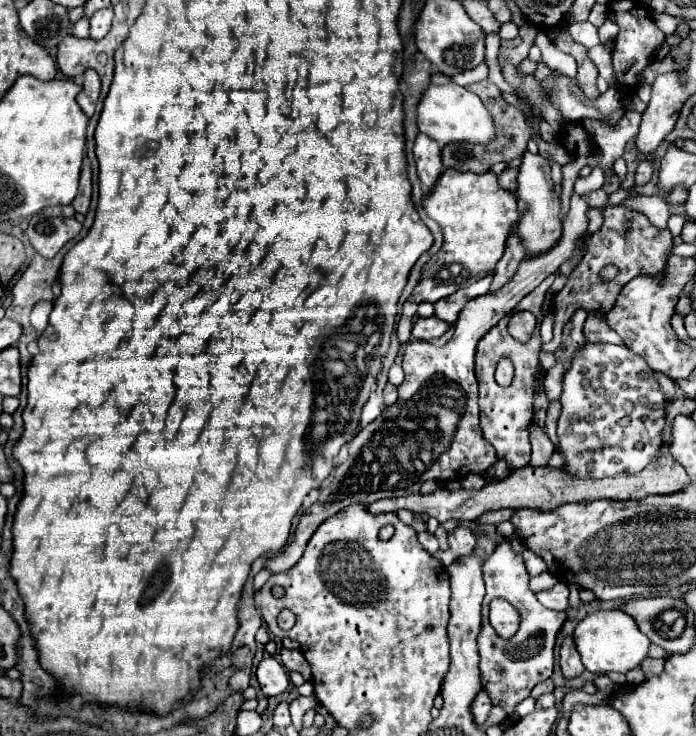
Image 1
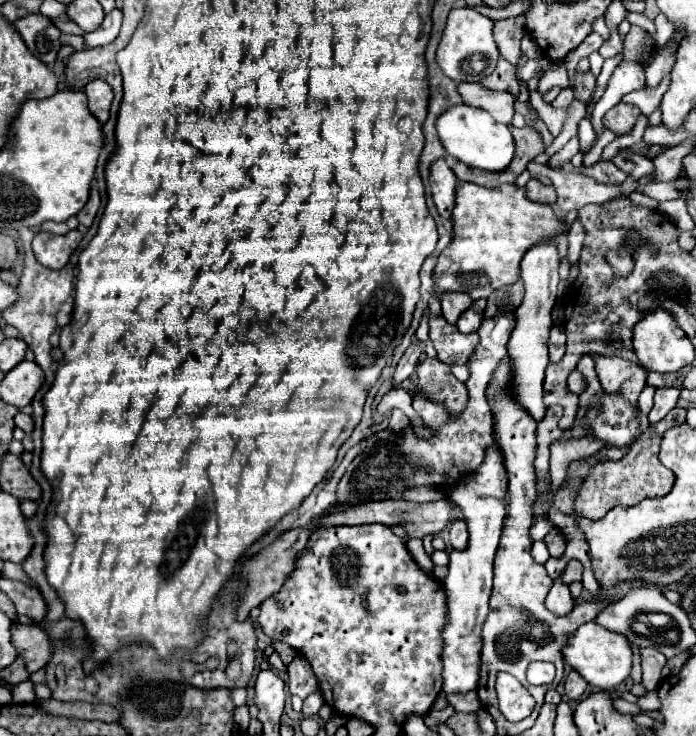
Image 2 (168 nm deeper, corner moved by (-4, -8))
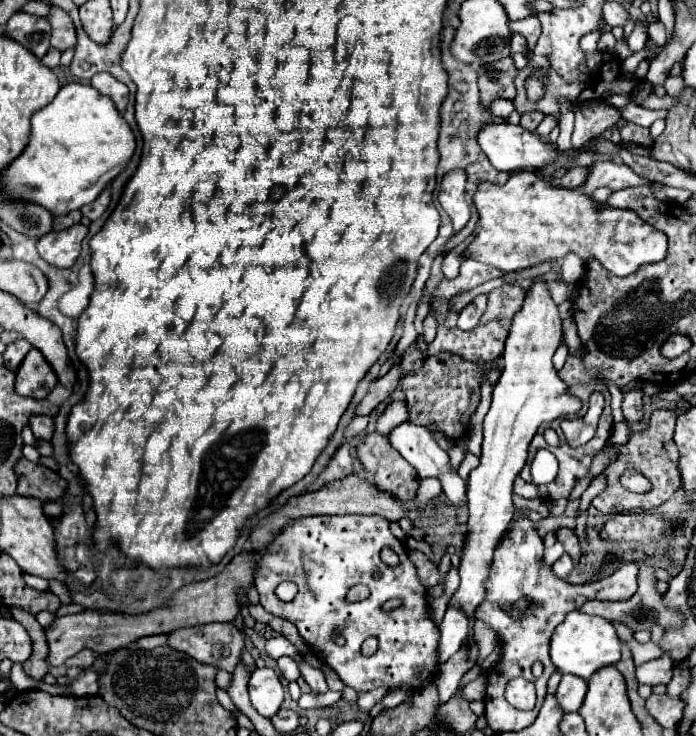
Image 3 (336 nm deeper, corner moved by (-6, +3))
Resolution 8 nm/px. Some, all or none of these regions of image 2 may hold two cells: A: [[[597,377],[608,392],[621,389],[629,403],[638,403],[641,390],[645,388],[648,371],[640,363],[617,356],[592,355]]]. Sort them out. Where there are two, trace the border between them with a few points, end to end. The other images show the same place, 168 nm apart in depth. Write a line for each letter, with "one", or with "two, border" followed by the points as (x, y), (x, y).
A: one

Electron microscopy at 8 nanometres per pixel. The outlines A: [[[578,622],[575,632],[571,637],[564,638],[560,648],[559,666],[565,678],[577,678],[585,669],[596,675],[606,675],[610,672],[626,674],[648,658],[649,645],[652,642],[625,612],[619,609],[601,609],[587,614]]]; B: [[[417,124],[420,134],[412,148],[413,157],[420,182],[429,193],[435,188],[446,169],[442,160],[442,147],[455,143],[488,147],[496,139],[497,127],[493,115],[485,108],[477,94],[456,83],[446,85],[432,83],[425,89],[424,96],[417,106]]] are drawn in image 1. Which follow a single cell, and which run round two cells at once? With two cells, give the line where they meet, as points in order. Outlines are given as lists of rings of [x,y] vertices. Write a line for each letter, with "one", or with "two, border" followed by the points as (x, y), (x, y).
A: two, border (572, 636), (577, 655), (586, 668)
B: two, border (420, 133), (428, 135), (442, 146)

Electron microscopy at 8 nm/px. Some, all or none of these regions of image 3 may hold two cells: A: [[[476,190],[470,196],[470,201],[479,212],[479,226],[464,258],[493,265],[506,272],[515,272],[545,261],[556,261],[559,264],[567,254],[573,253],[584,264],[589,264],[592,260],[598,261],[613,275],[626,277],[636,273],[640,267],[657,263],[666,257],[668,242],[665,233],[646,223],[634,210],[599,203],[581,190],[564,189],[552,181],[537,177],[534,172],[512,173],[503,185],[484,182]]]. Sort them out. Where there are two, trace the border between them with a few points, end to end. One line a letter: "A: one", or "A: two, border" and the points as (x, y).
A: one

